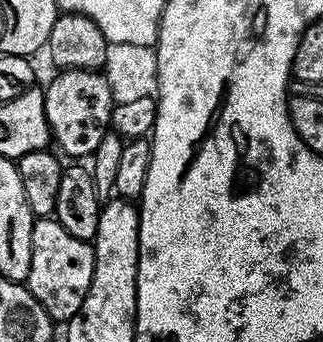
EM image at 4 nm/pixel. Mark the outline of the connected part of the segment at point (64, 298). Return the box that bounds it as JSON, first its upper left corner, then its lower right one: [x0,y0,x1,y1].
[26,216,98,323]

